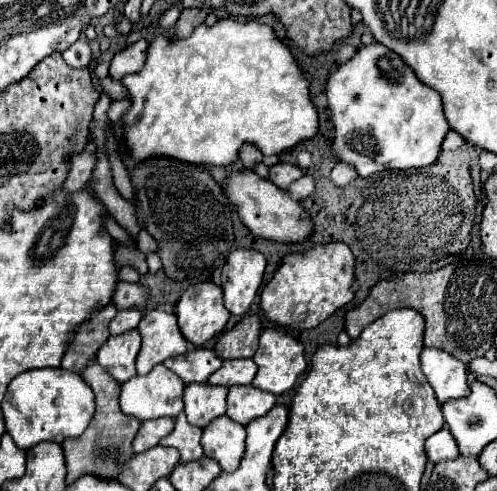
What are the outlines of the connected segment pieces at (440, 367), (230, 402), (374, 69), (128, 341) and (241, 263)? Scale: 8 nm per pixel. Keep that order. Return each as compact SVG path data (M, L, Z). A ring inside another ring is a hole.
M423 347L421 369L441 403L449 399L467 397L467 367L465 363L451 357L447 351L437 347Z
M251 385L229 387L227 395L227 417L235 419L241 425L267 415L267 411L275 405L275 395L263 393Z
M379 43L361 47L347 63L341 63L329 75L325 95L333 125L333 157L351 165L363 179L387 169L431 165L449 131L439 95L423 85L399 55Z
M131 329L121 335L111 335L101 349L97 351L97 363L119 383L137 375L135 357L139 353L141 335L137 329Z
M235 249L221 271L225 307L233 315L243 315L253 303L265 273L265 257L255 249Z

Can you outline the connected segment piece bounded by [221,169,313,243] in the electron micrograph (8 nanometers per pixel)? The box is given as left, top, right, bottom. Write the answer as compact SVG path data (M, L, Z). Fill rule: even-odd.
M231 171L225 181L221 183L229 203L237 207L239 219L251 229L253 235L281 241L281 243L301 243L313 233L313 221L311 217L301 209L297 201L293 201L285 191L275 187L271 181L261 179L253 171Z

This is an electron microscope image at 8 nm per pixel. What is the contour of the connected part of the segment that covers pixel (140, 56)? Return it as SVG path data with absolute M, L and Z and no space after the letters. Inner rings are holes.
M139 39L137 43L133 43L113 55L113 61L109 67L109 77L123 79L129 73L137 73L145 67L145 61L147 61L147 41Z

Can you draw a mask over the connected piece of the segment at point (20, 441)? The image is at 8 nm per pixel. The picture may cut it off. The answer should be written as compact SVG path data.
M63 367L31 369L17 375L3 399L5 429L21 449L31 449L41 441L61 443L67 437L77 437L87 429L95 413L95 395L91 387L73 371Z

